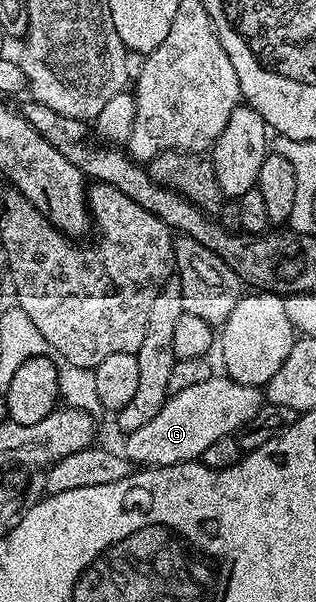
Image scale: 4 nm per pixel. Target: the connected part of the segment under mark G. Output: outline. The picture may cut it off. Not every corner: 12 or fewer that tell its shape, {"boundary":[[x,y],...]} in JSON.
{"boundary":[[224,376],[170,394],[124,435],[145,468],[192,462],[236,435],[263,394]]}

